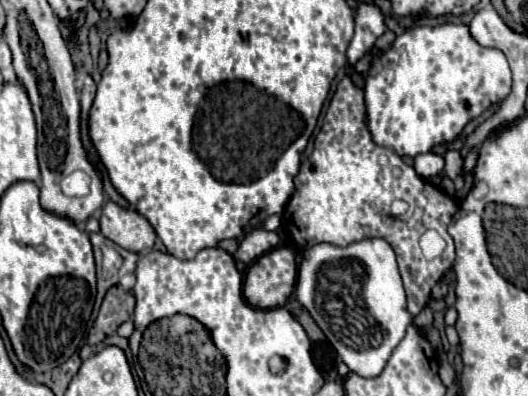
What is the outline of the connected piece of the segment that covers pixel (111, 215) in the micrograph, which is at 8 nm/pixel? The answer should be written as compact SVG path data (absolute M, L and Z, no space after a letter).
M108 202L100 216L102 234L116 242L118 246L130 252L142 252L154 246L156 232L146 218L142 218L136 210L120 208L114 202Z

